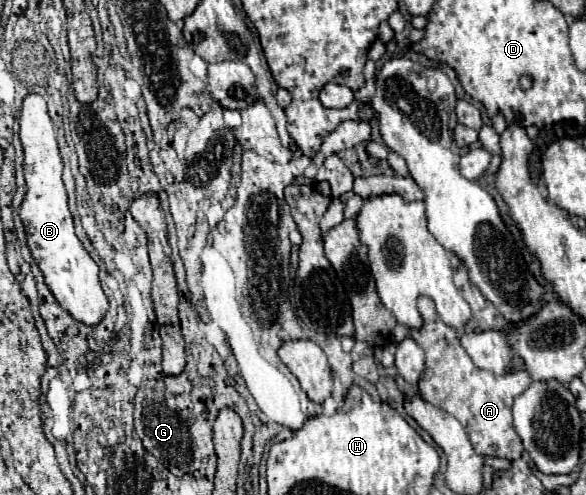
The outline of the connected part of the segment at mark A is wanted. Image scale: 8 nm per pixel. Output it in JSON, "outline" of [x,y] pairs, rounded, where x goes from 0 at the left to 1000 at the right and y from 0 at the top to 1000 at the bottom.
{"outline":[[[725,596],[715,600],[712,624],[722,640],[722,661],[698,665],[698,677],[725,709],[729,737],[729,749],[722,749],[722,758],[715,762],[712,794],[739,822],[773,838],[797,867],[804,899],[814,915],[834,923],[862,923],[869,931],[886,927],[892,915],[892,895],[875,863],[872,826],[879,802],[886,802],[906,778],[896,741],[889,741],[889,729],[879,725],[879,745],[858,762],[848,762],[834,749],[821,749],[783,697],[783,673],[773,661],[756,657],[753,644],[746,644],[735,604],[729,604]]]}

